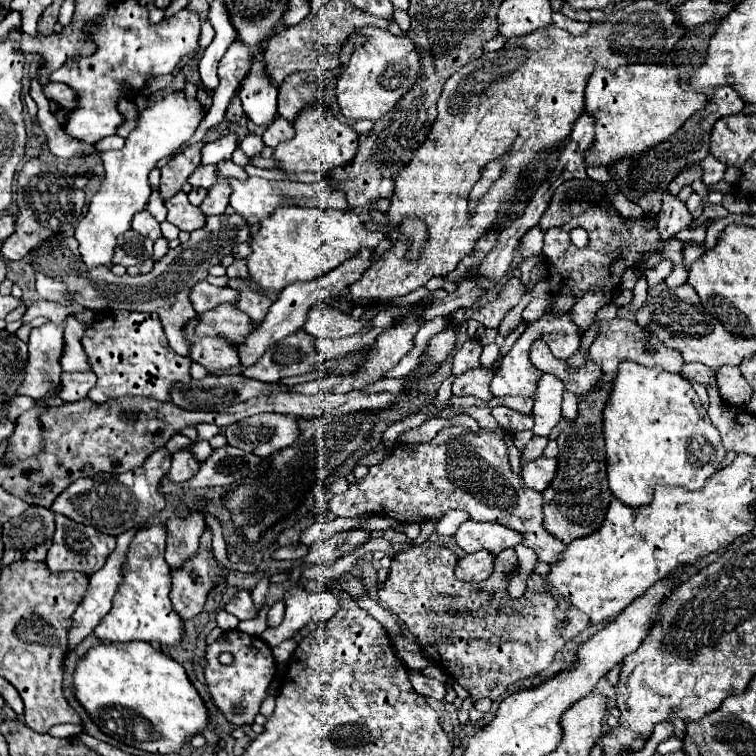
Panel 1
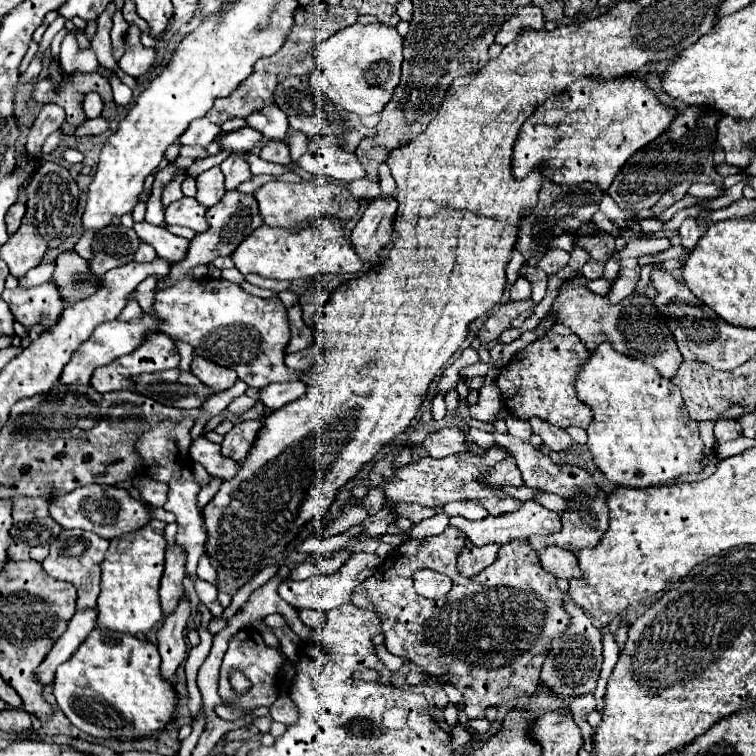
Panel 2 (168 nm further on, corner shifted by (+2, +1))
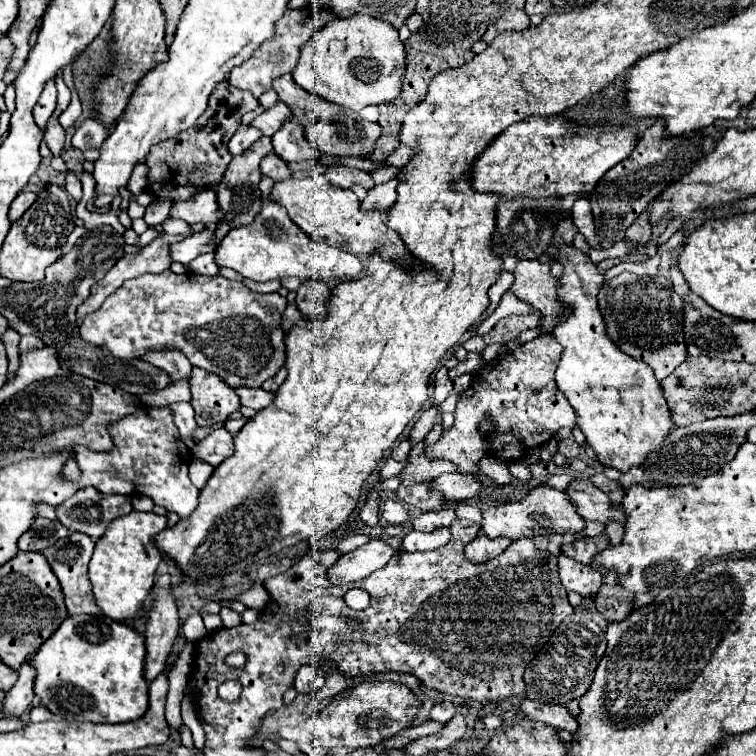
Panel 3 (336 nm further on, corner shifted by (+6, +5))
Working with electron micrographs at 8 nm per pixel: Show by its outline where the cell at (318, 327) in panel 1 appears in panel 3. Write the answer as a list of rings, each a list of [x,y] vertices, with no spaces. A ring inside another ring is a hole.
[[[308,280],[308,282],[302,282],[298,290],[296,306],[312,320],[324,320],[328,298],[330,298],[330,288],[324,282]]]

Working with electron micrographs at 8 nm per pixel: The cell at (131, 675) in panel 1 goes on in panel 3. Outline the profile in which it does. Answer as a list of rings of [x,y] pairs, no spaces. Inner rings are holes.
[[[68,616],[60,624],[60,628],[30,658],[32,668],[36,668],[34,692],[44,708],[48,708],[54,716],[60,716],[64,720],[102,724],[138,720],[148,708],[148,680],[144,680],[144,656],[144,636],[140,636],[134,628],[126,624],[116,624],[116,620],[108,620],[108,616]]]

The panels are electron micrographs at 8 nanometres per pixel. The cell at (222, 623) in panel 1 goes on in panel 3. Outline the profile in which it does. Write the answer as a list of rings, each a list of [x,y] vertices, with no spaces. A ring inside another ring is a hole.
[[[192,614],[192,616],[184,622],[182,632],[184,632],[184,636],[186,636],[188,642],[194,642],[194,640],[200,640],[202,636],[206,636],[206,628],[204,628],[202,616],[200,616],[200,614]]]

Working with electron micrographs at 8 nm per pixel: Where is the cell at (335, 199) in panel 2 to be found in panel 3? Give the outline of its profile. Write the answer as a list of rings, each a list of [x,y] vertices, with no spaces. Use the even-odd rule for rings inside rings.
[[[292,176],[284,182],[274,184],[272,188],[272,200],[282,204],[290,216],[290,220],[306,230],[316,242],[324,242],[330,246],[346,246],[350,254],[356,256],[370,256],[374,252],[382,254],[384,260],[390,260],[398,264],[400,268],[406,268],[410,276],[416,276],[422,270],[430,270],[428,264],[416,260],[400,240],[400,236],[388,228],[386,218],[382,220],[382,214],[376,212],[362,212],[360,200],[352,190],[340,190],[330,186],[328,182],[320,182],[314,176]]]

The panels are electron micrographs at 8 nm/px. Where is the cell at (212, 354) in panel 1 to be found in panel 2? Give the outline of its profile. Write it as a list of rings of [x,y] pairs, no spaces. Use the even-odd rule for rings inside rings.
[[[194,356],[192,364],[190,364],[190,370],[204,382],[208,384],[210,388],[214,388],[216,392],[222,392],[222,390],[228,390],[236,380],[236,372],[232,372],[230,368],[220,368],[218,364],[212,364],[210,360],[204,360],[202,356]]]

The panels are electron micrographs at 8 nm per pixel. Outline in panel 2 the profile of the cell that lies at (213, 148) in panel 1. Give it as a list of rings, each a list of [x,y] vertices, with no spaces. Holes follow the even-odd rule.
[[[240,128],[240,130],[228,132],[228,134],[218,134],[216,140],[218,140],[222,152],[228,152],[228,154],[250,152],[262,140],[262,134],[252,128]]]

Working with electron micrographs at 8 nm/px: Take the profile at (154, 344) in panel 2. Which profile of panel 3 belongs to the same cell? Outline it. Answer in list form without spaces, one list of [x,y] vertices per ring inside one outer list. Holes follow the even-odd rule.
[[[174,350],[148,352],[148,356],[144,356],[144,360],[150,364],[156,364],[164,372],[168,372],[172,382],[190,380],[190,376],[192,376],[192,364],[186,360],[186,356],[182,352],[174,352]]]

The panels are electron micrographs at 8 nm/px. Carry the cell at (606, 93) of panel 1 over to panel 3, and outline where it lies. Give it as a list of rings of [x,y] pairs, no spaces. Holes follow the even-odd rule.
[[[530,116],[522,122],[508,126],[500,132],[500,138],[492,140],[480,156],[472,162],[468,176],[472,176],[472,188],[476,192],[498,192],[504,200],[516,200],[520,196],[548,198],[548,196],[566,196],[566,194],[590,194],[596,182],[618,162],[622,162],[634,148],[638,140],[636,130],[632,128],[616,128],[616,126],[576,126],[566,122],[562,116],[540,118]]]

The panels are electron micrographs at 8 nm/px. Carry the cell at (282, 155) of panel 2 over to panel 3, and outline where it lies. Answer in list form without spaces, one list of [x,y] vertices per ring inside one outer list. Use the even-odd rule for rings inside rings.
[[[268,154],[268,156],[260,162],[260,172],[262,172],[262,176],[272,178],[274,182],[280,182],[280,180],[286,180],[286,178],[292,176],[292,172],[290,172],[290,168],[286,166],[286,162],[280,160],[280,158],[274,156],[274,154]]]

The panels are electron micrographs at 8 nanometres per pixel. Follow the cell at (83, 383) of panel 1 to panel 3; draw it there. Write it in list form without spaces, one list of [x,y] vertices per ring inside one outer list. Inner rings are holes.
[[[164,270],[160,274],[144,274],[124,282],[122,288],[108,296],[108,300],[104,300],[96,312],[84,316],[80,324],[80,336],[84,342],[110,350],[112,356],[122,360],[142,358],[152,350],[176,348],[184,352],[192,366],[220,376],[220,380],[232,388],[260,388],[262,382],[272,378],[286,360],[284,332],[280,328],[284,308],[286,298],[280,294],[256,294],[244,284],[222,276],[210,278],[192,272],[174,274],[172,270]]]

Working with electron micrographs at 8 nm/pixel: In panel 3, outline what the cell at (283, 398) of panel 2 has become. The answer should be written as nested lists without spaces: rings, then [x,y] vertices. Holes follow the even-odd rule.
[[[236,388],[234,392],[240,396],[242,406],[248,406],[254,410],[266,408],[274,398],[274,392],[264,392],[262,388]]]

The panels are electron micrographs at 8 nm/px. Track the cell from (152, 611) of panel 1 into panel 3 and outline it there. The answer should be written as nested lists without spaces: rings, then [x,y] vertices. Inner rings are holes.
[[[132,510],[128,516],[112,520],[112,524],[108,524],[108,532],[104,532],[104,536],[96,542],[88,576],[96,592],[96,604],[108,618],[126,622],[140,610],[154,584],[154,572],[162,560],[162,554],[152,544],[152,536],[162,532],[166,522],[166,516]]]

